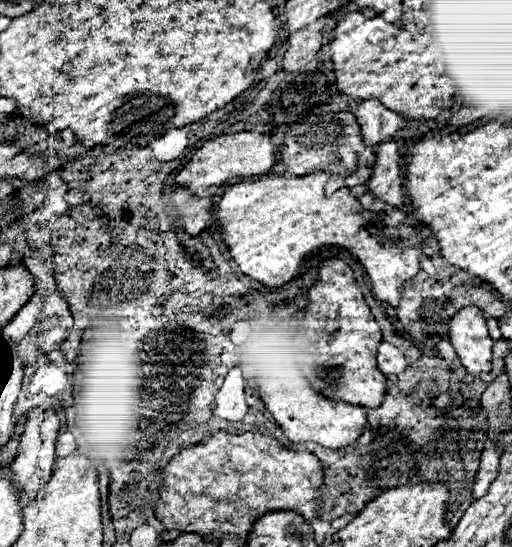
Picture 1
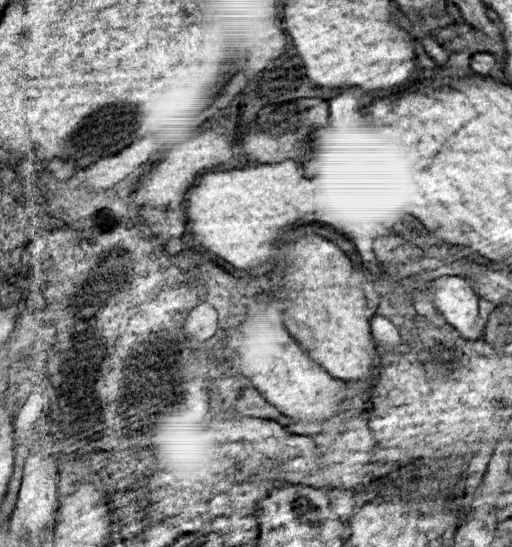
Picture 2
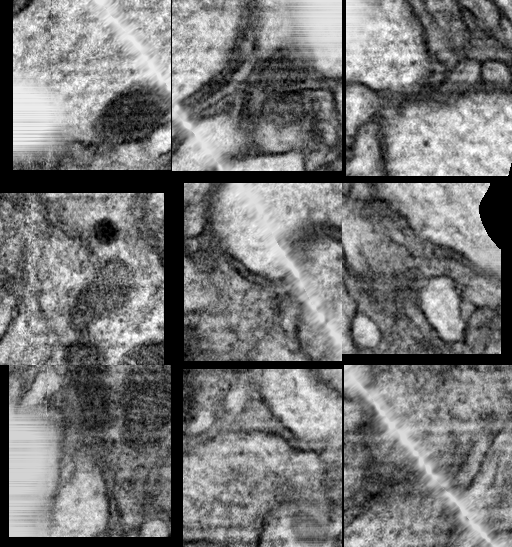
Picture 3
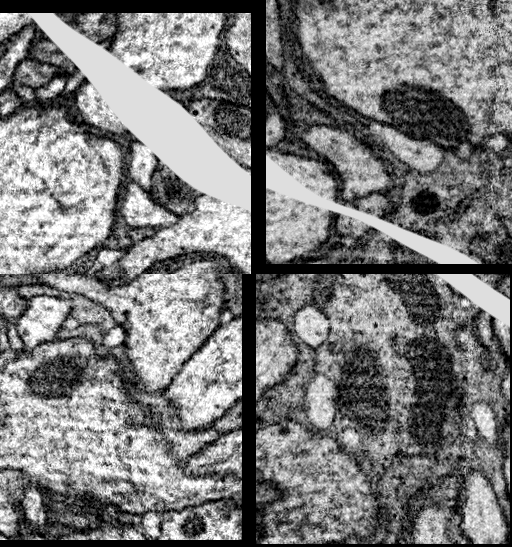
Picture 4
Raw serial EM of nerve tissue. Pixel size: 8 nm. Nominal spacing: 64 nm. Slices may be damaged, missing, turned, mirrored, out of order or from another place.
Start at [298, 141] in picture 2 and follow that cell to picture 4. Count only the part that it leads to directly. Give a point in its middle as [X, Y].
[220, 131]

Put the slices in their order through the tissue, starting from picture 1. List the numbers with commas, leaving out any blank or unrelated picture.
1, 3, 2, 4

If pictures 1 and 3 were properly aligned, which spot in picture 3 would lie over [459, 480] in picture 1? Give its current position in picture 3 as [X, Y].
[453, 463]

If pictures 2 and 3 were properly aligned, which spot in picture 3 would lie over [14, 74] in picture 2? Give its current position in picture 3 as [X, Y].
[40, 58]

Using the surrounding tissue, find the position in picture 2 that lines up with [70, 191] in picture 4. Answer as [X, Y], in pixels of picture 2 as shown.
[419, 148]

